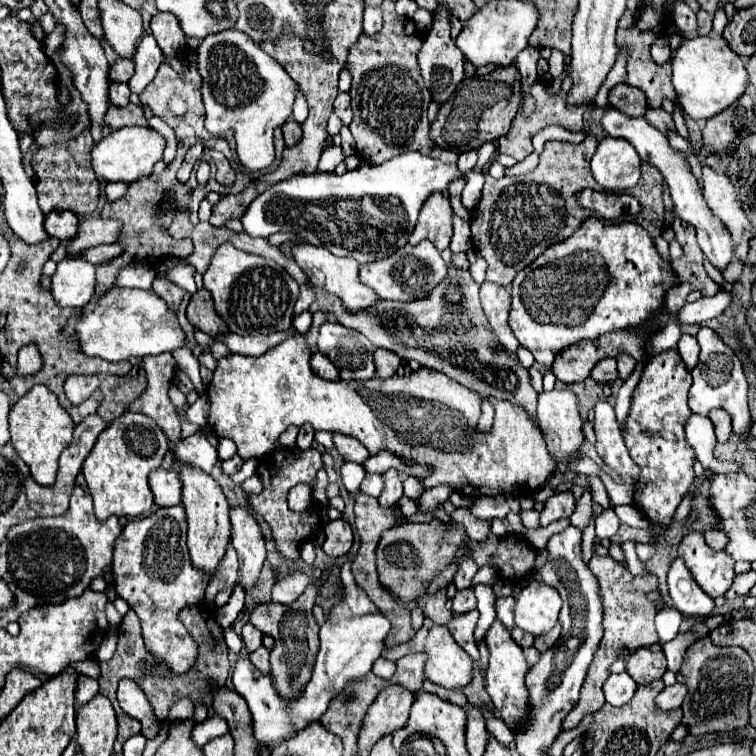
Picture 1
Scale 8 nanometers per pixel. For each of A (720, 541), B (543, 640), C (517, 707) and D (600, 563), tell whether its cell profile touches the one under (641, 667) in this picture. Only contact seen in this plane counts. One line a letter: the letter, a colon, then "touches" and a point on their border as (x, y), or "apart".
A: apart
B: apart
C: apart
D: touches (644, 645)

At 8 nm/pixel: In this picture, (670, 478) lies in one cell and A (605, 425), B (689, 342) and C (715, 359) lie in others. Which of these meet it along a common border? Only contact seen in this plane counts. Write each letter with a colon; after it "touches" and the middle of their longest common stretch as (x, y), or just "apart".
A: touches (630, 455)
B: touches (682, 360)
C: touches (688, 391)

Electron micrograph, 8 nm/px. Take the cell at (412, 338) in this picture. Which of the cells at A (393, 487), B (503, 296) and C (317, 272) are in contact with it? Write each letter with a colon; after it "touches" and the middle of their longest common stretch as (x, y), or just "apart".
A: apart
B: touches (490, 325)
C: touches (342, 305)

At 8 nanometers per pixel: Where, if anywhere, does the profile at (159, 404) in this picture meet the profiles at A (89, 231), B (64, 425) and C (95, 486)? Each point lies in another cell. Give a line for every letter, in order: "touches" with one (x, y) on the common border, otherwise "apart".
A: apart
B: apart
C: touches (153, 421)

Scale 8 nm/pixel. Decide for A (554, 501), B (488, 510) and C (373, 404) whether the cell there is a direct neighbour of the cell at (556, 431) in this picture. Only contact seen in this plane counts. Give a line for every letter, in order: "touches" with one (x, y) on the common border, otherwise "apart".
A: apart
B: apart
C: touches (545, 443)

